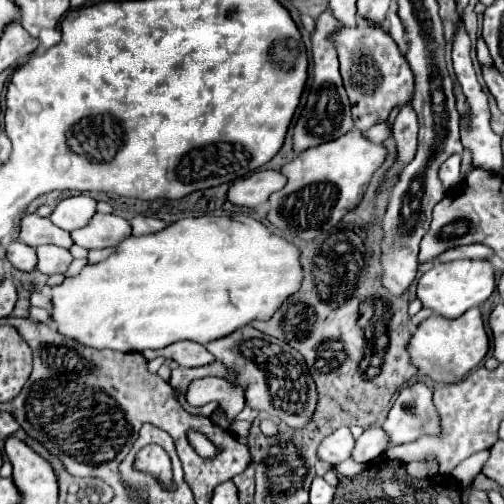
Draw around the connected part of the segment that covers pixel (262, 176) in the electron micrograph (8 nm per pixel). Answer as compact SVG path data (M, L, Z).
M255 171L249 177L235 181L227 191L227 199L239 207L257 207L283 185L285 179L279 171Z

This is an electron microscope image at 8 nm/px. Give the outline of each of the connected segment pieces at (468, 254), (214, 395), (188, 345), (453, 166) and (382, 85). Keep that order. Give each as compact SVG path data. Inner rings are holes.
M463 245L451 251L445 251L437 261L447 263L455 259L491 259L491 257L493 257L493 251L487 245Z
M225 377L199 379L189 385L189 391L185 397L191 405L205 405L209 401L217 401L229 419L235 419L237 413L245 407L243 387L227 381Z
M177 341L163 349L147 349L143 355L149 361L155 357L167 357L177 361L181 367L201 367L201 365L211 365L215 361L215 357L201 343L195 341Z
M459 155L449 157L449 159L441 165L441 169L439 169L439 179L441 179L441 183L443 183L447 189L453 187L453 185L457 185L457 183L461 181L461 157L459 157Z
M357 25L355 29L343 27L335 35L335 45L341 63L341 77L347 89L355 127L365 131L389 117L395 107L409 105L413 101L413 71L409 61L399 51L391 35L381 27Z

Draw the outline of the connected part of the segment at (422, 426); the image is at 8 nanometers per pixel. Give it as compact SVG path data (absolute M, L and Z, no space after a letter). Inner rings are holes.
M423 383L407 385L399 391L383 429L389 433L391 445L413 443L421 435L439 435L441 417L433 405L433 393Z

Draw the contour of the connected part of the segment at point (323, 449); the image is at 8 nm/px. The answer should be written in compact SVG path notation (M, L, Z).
M339 427L329 437L323 439L323 443L317 449L317 457L331 465L339 465L341 461L351 457L353 447L355 447L355 439L349 427Z

